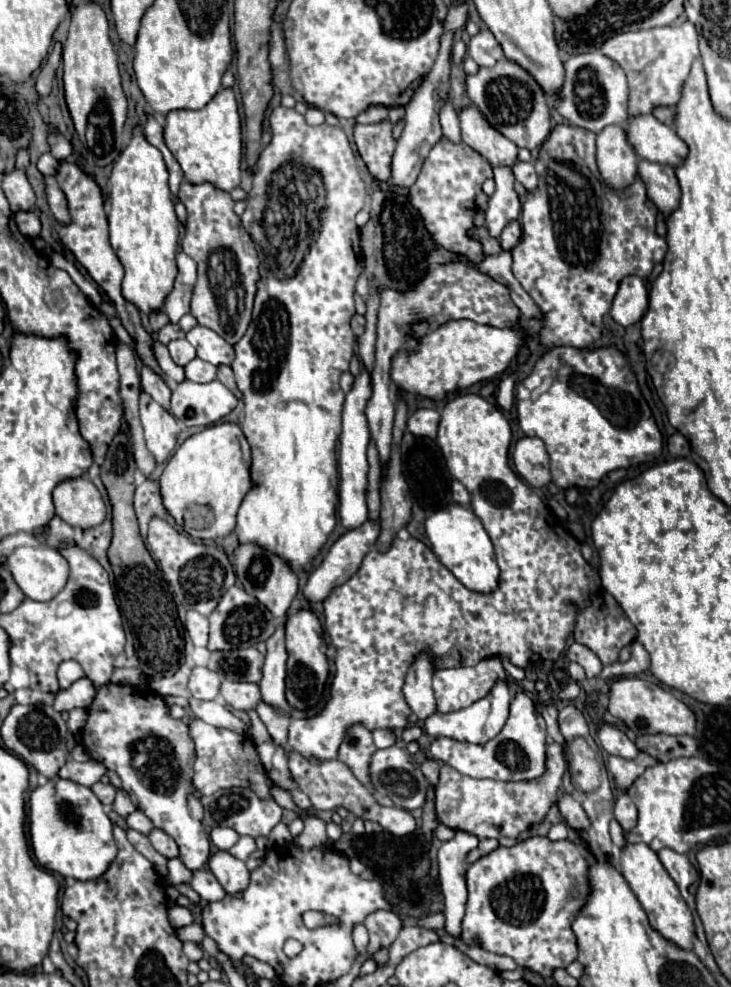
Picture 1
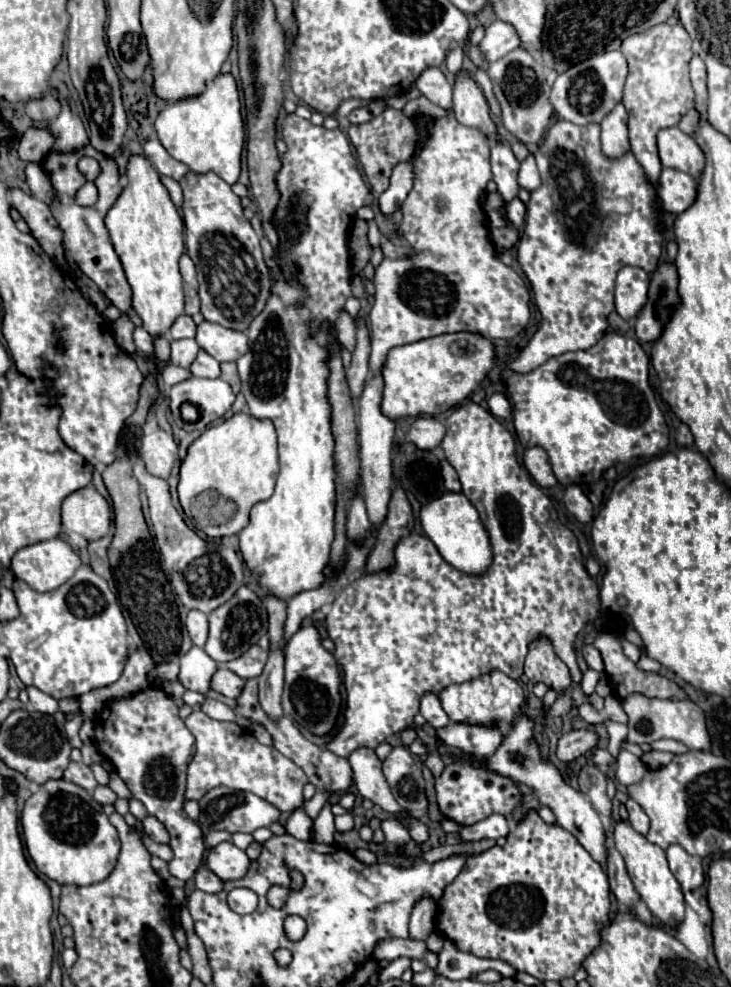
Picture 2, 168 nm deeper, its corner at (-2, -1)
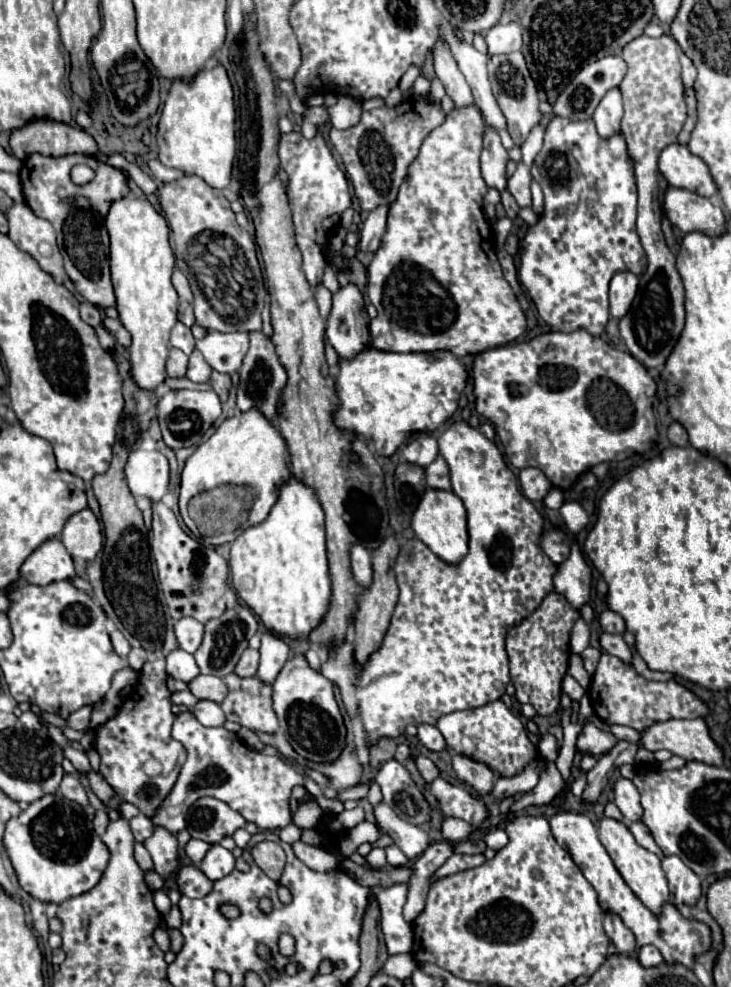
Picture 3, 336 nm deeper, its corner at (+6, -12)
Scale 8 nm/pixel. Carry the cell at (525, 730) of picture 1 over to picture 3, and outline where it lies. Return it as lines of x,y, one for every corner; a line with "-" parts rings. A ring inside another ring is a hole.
565,810
553,814
551,816
551,832
553,832
555,840
559,842
559,846
563,846
571,854
575,864
581,868
583,876
597,890
601,908
619,914
623,918
623,922
631,928
631,932
635,934
635,940
637,940
637,944
635,944
637,950
647,946
647,944
653,944
663,954
665,962
671,962
671,964
673,962
681,962
685,966
691,966
693,958
699,952
709,950
709,946
711,946
711,932
709,932
709,928
705,924
701,924
697,920
691,920
691,918
683,918
673,904
667,904
663,914
655,916
639,902
639,898
635,898
635,894
629,890
629,886
623,882
621,874
613,866
607,850
599,842
597,828
593,826
593,822
585,814
565,812

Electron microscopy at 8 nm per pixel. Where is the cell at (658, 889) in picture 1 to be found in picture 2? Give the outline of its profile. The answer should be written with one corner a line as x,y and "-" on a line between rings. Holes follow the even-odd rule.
619,821
615,825
613,839
615,839
617,851
623,855
627,873
631,875
631,881
633,881
637,893
641,895
641,899
645,901
645,905
649,907
649,911
665,925
679,925
683,921
685,901
683,901
683,893
681,893
677,879
669,871
665,851
659,845
649,843
645,835
637,833
629,821

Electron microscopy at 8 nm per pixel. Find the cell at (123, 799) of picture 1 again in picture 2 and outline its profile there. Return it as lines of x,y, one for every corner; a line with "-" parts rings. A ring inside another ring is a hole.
113,771
111,775
109,775
109,787
117,793
117,797
123,797
123,799
131,799
131,791
127,789
127,785
119,779
119,775

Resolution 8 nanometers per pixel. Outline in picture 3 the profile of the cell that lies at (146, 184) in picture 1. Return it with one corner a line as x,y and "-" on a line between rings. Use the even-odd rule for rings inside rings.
125,196
111,204
109,214
105,218
105,228
109,232
111,240
111,278
113,288
117,296
117,312
123,326
129,330
133,342
129,348
129,360
131,360
131,374
133,380
147,390
155,390
165,380
165,360
169,354
169,332
177,322
177,292
171,284
171,272
175,268
175,254
169,244
169,226
165,218
151,206
147,198
133,198

